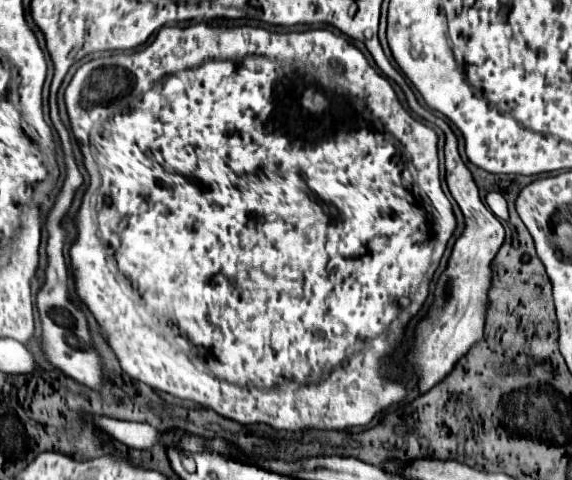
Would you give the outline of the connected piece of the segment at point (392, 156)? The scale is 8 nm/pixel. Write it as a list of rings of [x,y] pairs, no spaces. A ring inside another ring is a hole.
[[[197,23],[189,27],[163,27],[157,33],[155,41],[143,47],[141,51],[115,53],[109,57],[99,57],[83,63],[75,71],[71,83],[65,89],[65,105],[71,119],[73,135],[81,143],[81,151],[85,155],[85,167],[91,175],[91,185],[83,197],[81,211],[77,213],[79,237],[71,247],[71,265],[75,269],[75,279],[77,279],[75,293],[77,299],[99,321],[103,335],[107,337],[109,345],[113,347],[121,363],[121,369],[127,375],[153,389],[171,393],[173,397],[195,401],[243,425],[267,423],[275,429],[285,429],[285,431],[299,431],[299,429],[343,431],[349,427],[367,425],[377,411],[405,397],[407,389],[401,374],[393,380],[386,373],[387,363],[392,364],[394,369],[400,368],[399,363],[392,357],[388,360],[386,358],[402,341],[408,321],[419,312],[429,294],[437,261],[443,255],[445,245],[455,229],[455,215],[451,211],[449,199],[441,189],[437,133],[403,109],[391,83],[369,65],[367,57],[357,47],[353,47],[351,43],[347,43],[343,35],[335,35],[327,27],[309,29],[301,33],[271,33],[267,29],[251,27],[251,25],[223,27],[209,23]],[[191,67],[193,71],[189,71],[189,75],[173,75],[177,71]],[[167,75],[173,75],[173,79],[165,79],[157,83],[153,91],[149,91],[155,81]],[[323,141],[327,141],[327,157],[323,153],[323,147],[319,147],[319,151],[305,149],[295,155],[295,145],[311,145],[311,143],[323,145]],[[194,345],[207,349],[213,355],[213,359],[219,363],[219,367],[208,364],[205,357],[200,357]]]

